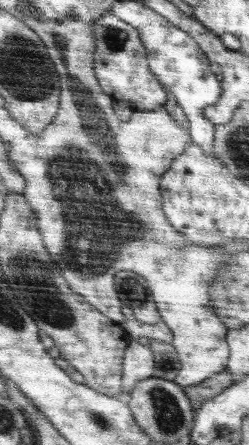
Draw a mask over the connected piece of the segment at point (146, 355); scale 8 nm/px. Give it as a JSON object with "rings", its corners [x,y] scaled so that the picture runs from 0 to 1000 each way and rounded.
{"rings":[[[530,762],[522,778],[502,782],[494,894],[510,894],[554,858],[614,847],[622,834],[614,787],[594,775],[570,775]]]}

